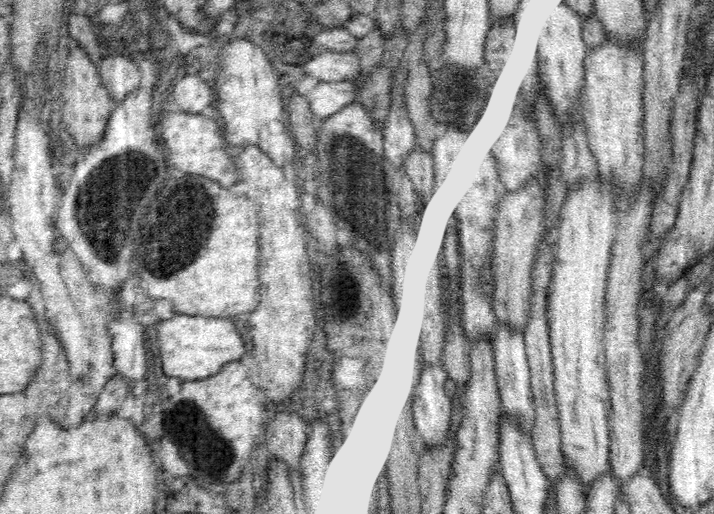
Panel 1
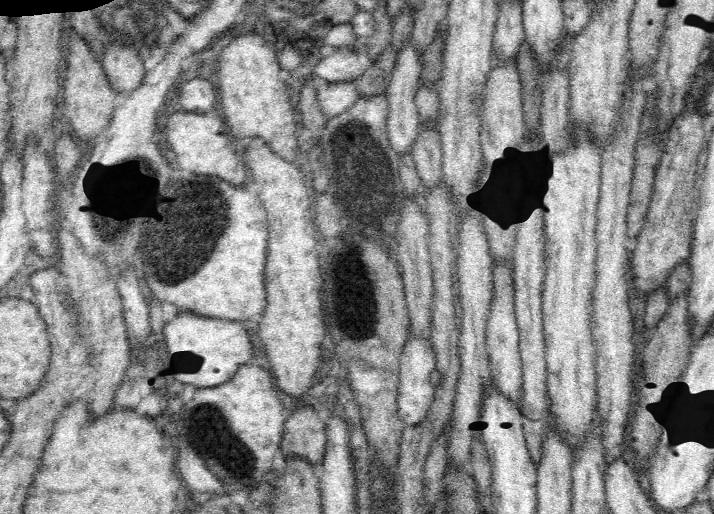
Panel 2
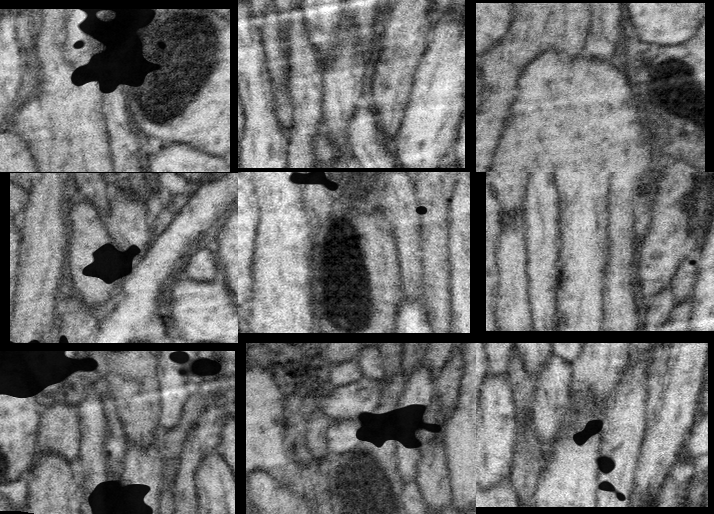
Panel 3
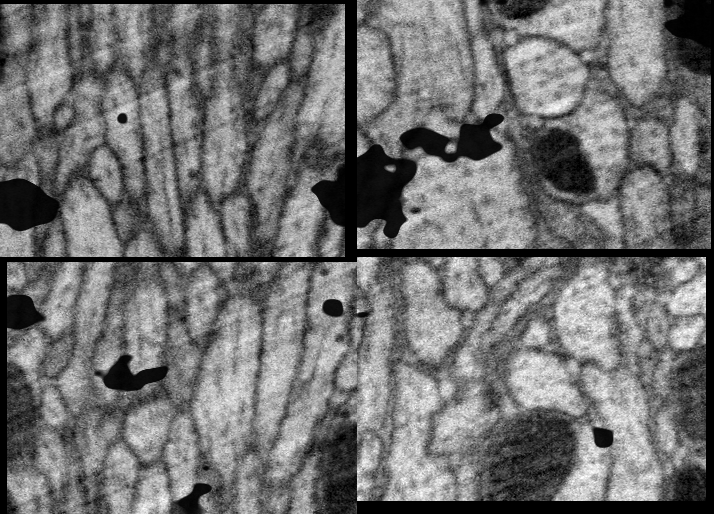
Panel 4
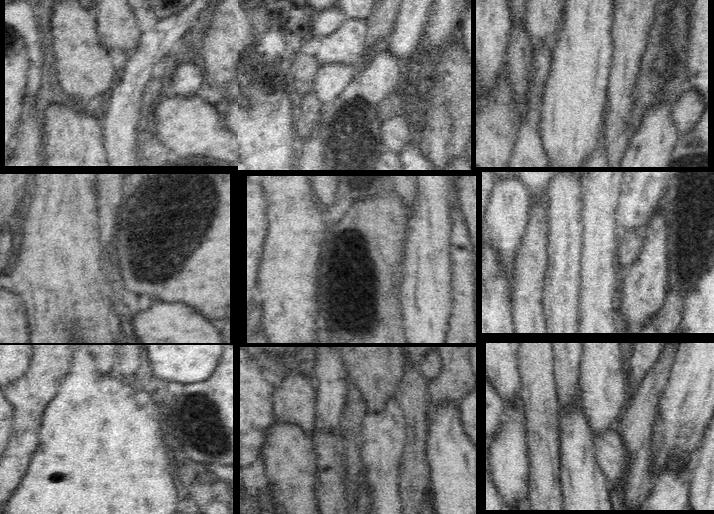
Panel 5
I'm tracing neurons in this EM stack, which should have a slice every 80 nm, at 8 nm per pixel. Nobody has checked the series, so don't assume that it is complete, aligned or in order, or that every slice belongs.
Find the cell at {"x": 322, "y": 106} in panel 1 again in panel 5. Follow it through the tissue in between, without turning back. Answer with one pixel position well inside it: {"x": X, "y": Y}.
{"x": 332, "y": 80}

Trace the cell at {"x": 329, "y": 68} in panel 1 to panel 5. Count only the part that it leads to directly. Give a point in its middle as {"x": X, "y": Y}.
{"x": 343, "y": 46}

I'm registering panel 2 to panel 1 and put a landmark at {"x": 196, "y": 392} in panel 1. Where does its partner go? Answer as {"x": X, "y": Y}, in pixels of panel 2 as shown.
{"x": 216, "y": 401}

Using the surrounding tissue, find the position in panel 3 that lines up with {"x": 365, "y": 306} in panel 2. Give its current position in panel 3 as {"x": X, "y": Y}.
{"x": 359, "y": 295}

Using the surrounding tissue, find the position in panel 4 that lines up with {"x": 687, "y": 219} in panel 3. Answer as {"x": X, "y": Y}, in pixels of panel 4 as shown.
{"x": 326, "y": 493}

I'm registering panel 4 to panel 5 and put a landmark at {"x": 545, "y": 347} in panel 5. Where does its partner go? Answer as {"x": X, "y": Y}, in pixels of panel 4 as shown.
{"x": 166, "y": 99}

